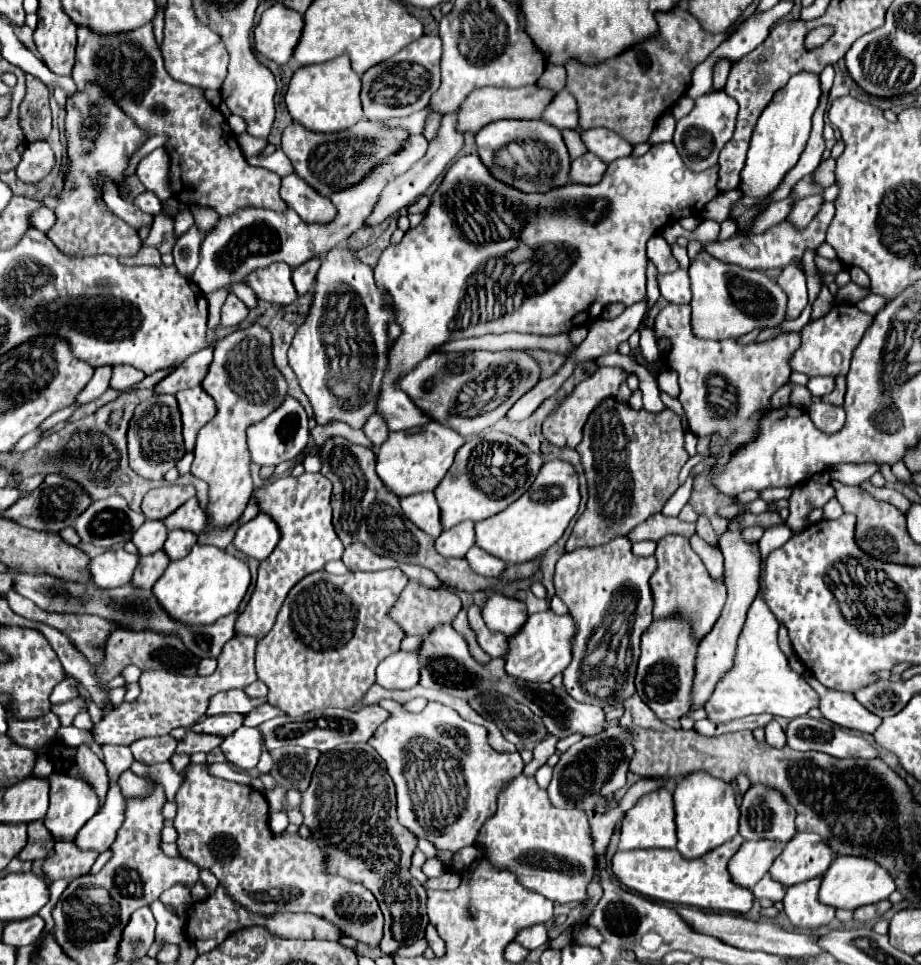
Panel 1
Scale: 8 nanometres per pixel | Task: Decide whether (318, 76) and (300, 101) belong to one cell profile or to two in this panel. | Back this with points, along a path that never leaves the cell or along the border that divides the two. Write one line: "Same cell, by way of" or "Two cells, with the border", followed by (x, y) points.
Same cell, by way of (301, 101)

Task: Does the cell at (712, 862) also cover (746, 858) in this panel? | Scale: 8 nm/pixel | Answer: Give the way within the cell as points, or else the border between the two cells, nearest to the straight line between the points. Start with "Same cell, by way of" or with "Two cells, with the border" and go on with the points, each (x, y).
Two cells, with the border (747, 841), (745, 844), (742, 844), (739, 852), (729, 861), (728, 870), (735, 883), (752, 889)

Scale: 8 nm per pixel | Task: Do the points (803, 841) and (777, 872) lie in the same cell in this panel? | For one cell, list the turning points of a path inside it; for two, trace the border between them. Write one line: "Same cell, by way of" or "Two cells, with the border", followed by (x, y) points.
Same cell, by way of (798, 859), (786, 873)

